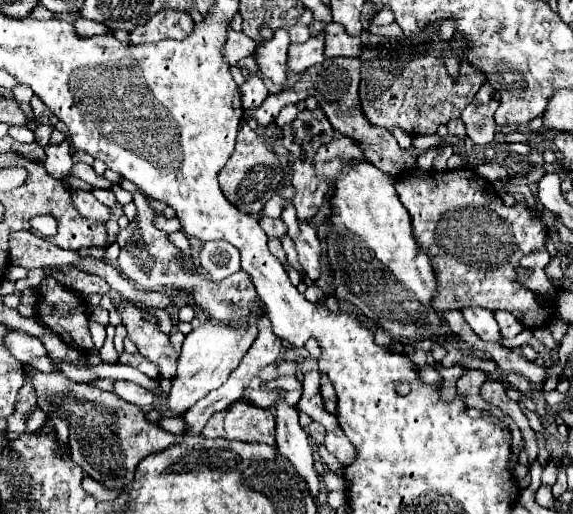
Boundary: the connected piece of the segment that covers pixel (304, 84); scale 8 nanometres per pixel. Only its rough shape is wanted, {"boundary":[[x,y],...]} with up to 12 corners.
{"boundary":[[357,57],[309,67],[293,89],[269,95],[245,119],[271,123],[315,95],[331,125],[389,175],[415,165],[391,131],[361,113]]}

